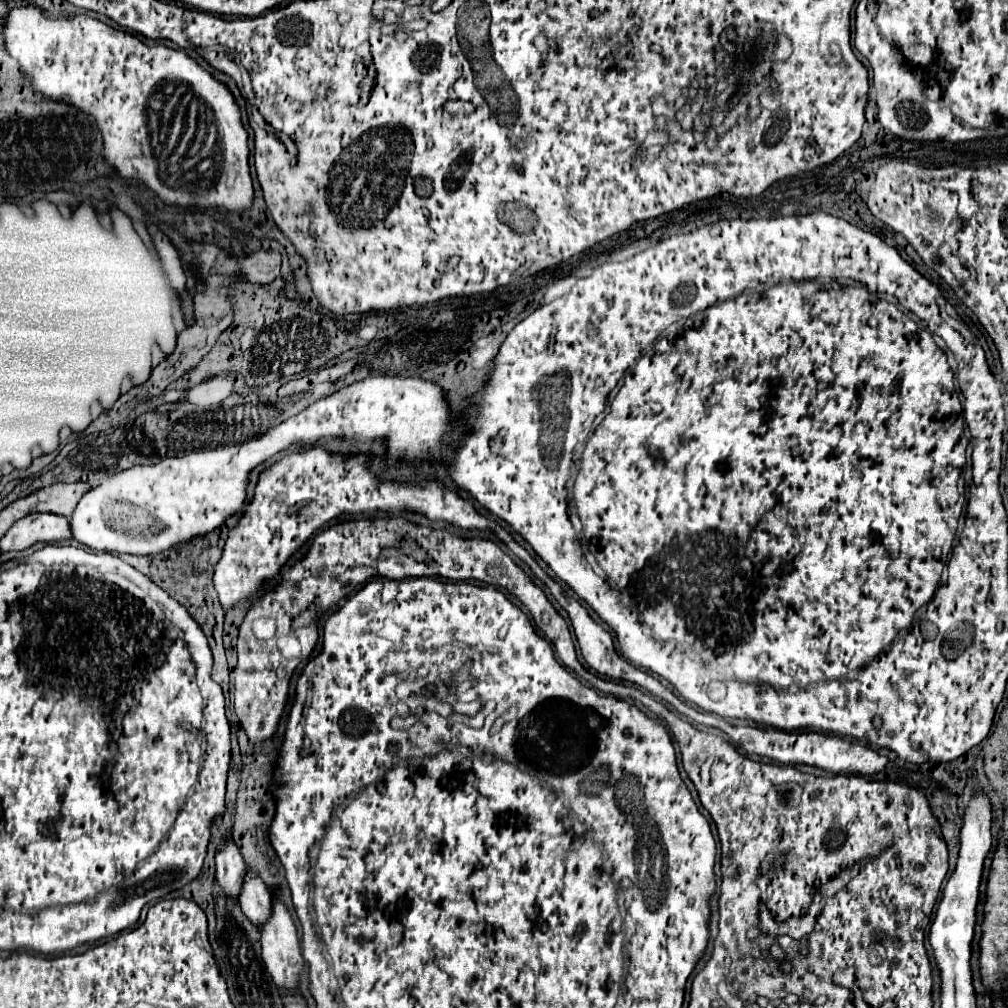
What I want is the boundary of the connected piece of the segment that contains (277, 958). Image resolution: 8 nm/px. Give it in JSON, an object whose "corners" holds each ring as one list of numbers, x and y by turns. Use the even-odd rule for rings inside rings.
{"corners":[[275,893,271,897,273,897,273,917,269,917,265,929,261,931,261,945,263,945,261,955,275,985,281,989,297,991,297,975,305,965,301,957,297,931,281,897]]}

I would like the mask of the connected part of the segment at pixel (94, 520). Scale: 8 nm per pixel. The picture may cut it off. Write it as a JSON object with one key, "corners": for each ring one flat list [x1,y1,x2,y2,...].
{"corners":[[367,377,319,399,299,415,243,445,191,450,175,459,163,459,157,465,137,465,115,473,81,497,69,517,71,535,95,551,161,553,195,535,209,533,241,511,251,469,289,445,299,441,315,443,323,435,345,437,357,443,387,439,389,463,397,455,413,461,431,449,441,449,439,439,449,423,449,405,435,383,419,377]]}

